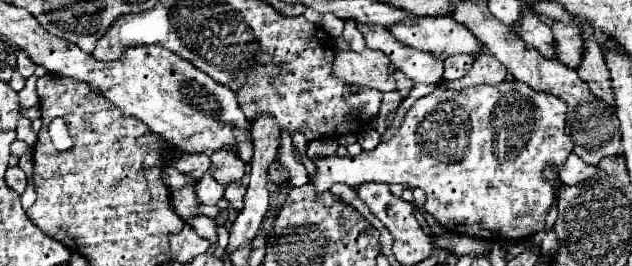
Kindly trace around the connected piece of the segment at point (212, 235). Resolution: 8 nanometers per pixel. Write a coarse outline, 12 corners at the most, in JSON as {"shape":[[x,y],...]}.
{"shape":[[195,215],[185,221],[201,237],[217,241],[215,221]]}

